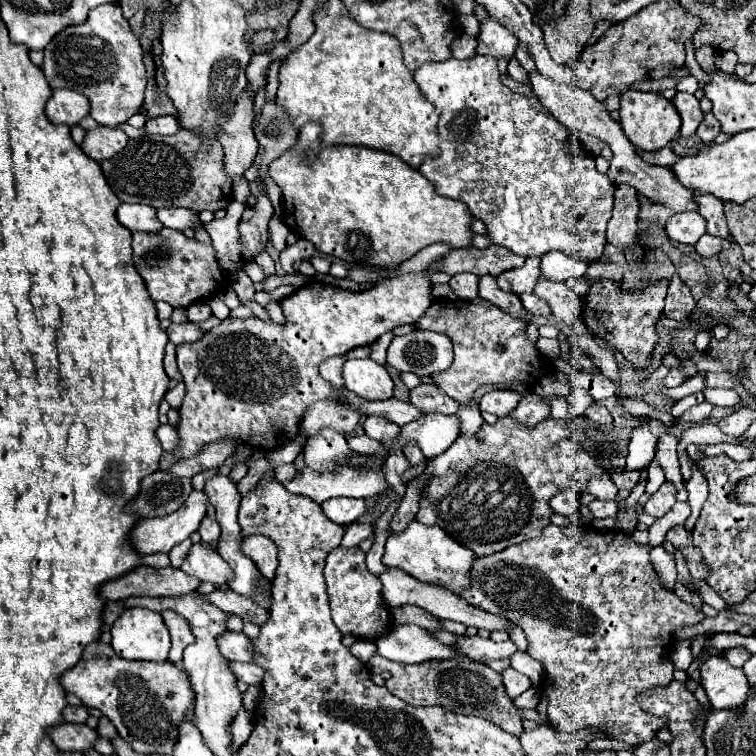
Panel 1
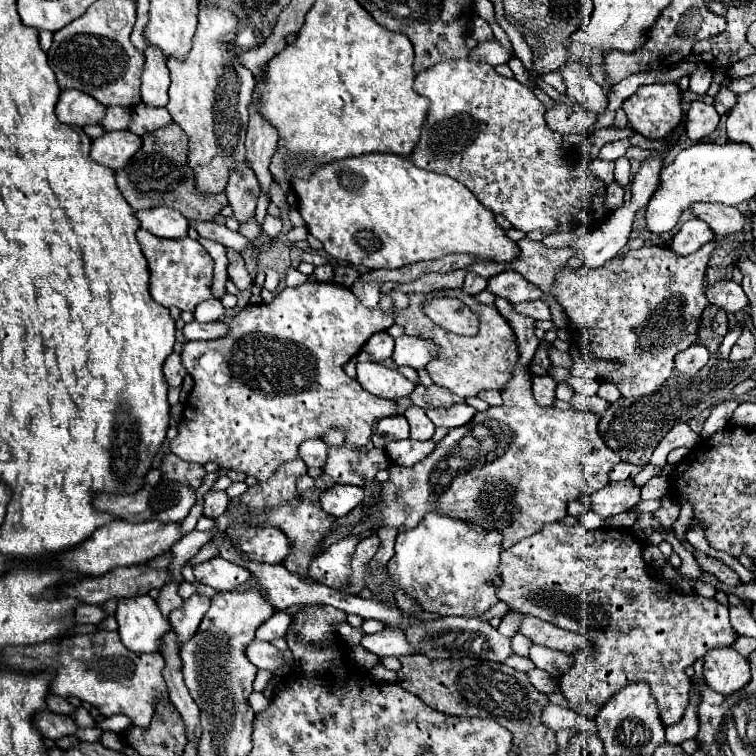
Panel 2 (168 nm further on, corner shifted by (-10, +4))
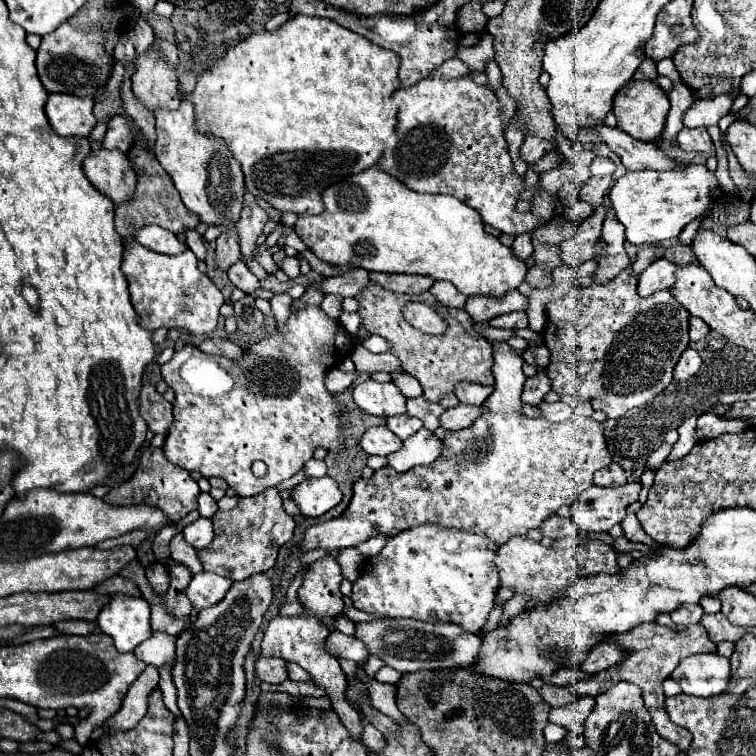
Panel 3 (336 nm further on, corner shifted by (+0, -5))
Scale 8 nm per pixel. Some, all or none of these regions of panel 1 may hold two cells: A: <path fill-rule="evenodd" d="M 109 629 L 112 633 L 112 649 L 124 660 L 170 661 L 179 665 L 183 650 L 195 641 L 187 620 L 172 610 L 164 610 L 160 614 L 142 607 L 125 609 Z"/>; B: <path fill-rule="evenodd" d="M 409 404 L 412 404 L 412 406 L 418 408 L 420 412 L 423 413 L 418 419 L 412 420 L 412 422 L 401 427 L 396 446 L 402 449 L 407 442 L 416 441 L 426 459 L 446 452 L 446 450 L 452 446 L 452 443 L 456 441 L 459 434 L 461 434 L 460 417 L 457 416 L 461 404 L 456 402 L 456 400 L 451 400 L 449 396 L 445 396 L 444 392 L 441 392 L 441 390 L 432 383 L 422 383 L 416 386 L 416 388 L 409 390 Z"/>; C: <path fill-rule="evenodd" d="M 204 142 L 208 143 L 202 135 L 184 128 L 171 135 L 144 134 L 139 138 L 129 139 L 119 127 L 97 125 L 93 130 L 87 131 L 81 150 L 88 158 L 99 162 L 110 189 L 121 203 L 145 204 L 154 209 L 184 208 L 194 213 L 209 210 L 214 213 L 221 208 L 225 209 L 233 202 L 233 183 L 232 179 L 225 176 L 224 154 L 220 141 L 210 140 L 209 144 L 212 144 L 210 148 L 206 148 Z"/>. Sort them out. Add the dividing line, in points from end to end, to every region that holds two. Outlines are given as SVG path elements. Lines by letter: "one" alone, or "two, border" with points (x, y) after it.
A: two, border (161, 614), (170, 638), (168, 660)
B: two, border (423, 413), (433, 411), (456, 415)
C: two, border (129, 139), (117, 153), (99, 163)

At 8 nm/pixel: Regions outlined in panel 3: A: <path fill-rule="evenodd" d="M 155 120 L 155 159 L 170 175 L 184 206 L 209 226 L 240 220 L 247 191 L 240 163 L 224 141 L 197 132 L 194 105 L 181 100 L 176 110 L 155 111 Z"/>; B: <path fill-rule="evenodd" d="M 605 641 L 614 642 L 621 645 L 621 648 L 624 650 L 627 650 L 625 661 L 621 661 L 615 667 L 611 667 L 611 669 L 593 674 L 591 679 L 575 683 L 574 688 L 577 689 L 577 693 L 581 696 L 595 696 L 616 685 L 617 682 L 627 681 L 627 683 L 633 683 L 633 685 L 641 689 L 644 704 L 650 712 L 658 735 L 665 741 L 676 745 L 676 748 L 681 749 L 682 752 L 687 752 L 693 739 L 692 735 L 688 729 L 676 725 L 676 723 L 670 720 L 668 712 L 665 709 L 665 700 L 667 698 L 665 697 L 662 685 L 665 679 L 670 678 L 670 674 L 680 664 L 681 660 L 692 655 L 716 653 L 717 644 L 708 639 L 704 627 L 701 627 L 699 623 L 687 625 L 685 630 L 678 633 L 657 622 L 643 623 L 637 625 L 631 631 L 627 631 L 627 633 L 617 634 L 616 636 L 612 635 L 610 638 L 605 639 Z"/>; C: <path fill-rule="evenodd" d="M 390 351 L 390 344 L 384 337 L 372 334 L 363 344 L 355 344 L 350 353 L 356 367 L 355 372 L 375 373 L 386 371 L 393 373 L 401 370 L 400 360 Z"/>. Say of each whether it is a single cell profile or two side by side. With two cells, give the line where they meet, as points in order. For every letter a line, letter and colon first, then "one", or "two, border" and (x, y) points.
A: one
B: one
C: two, border (361, 345), (371, 352), (388, 352)

